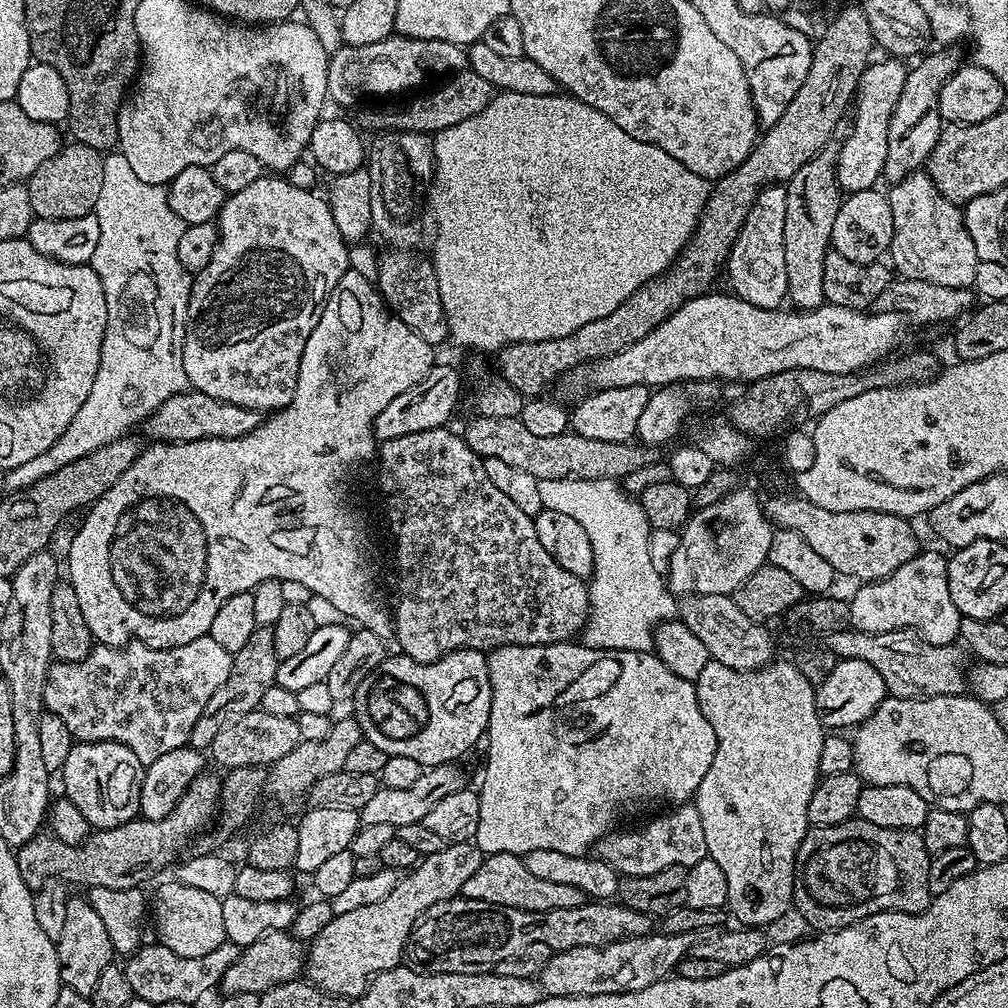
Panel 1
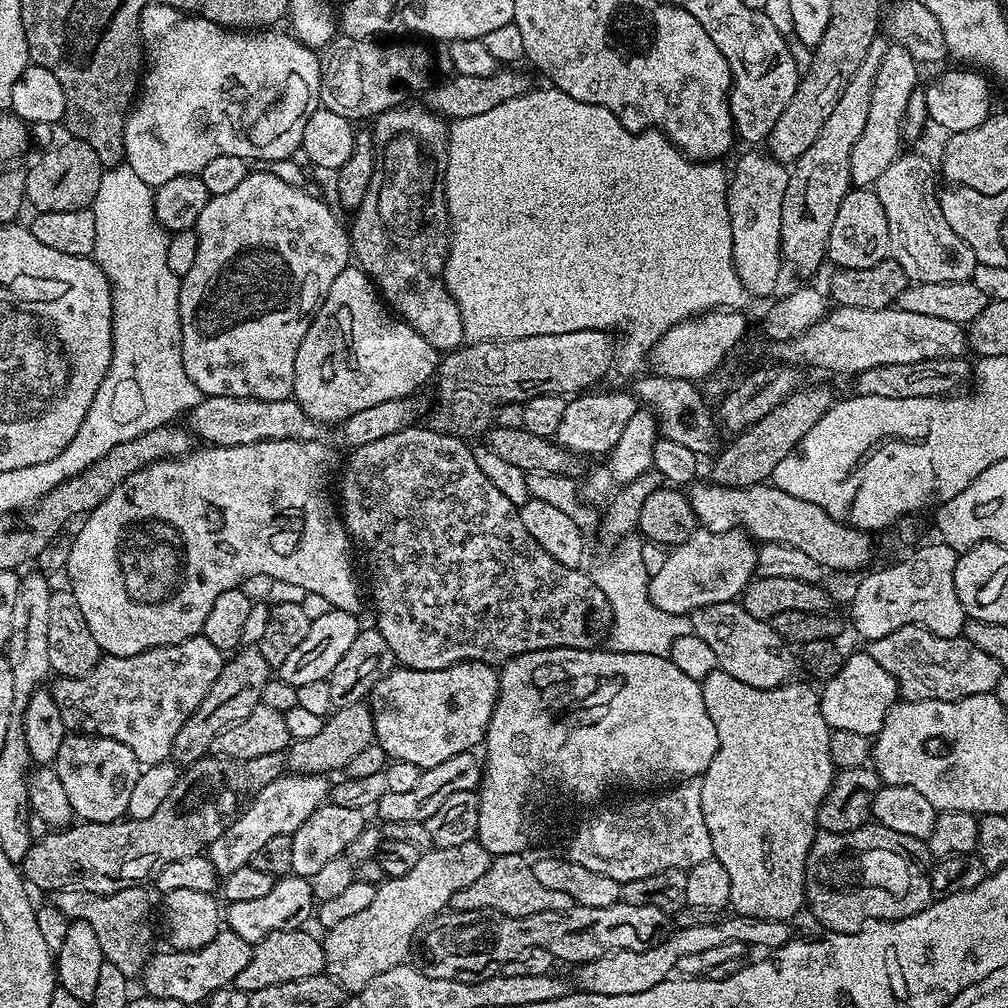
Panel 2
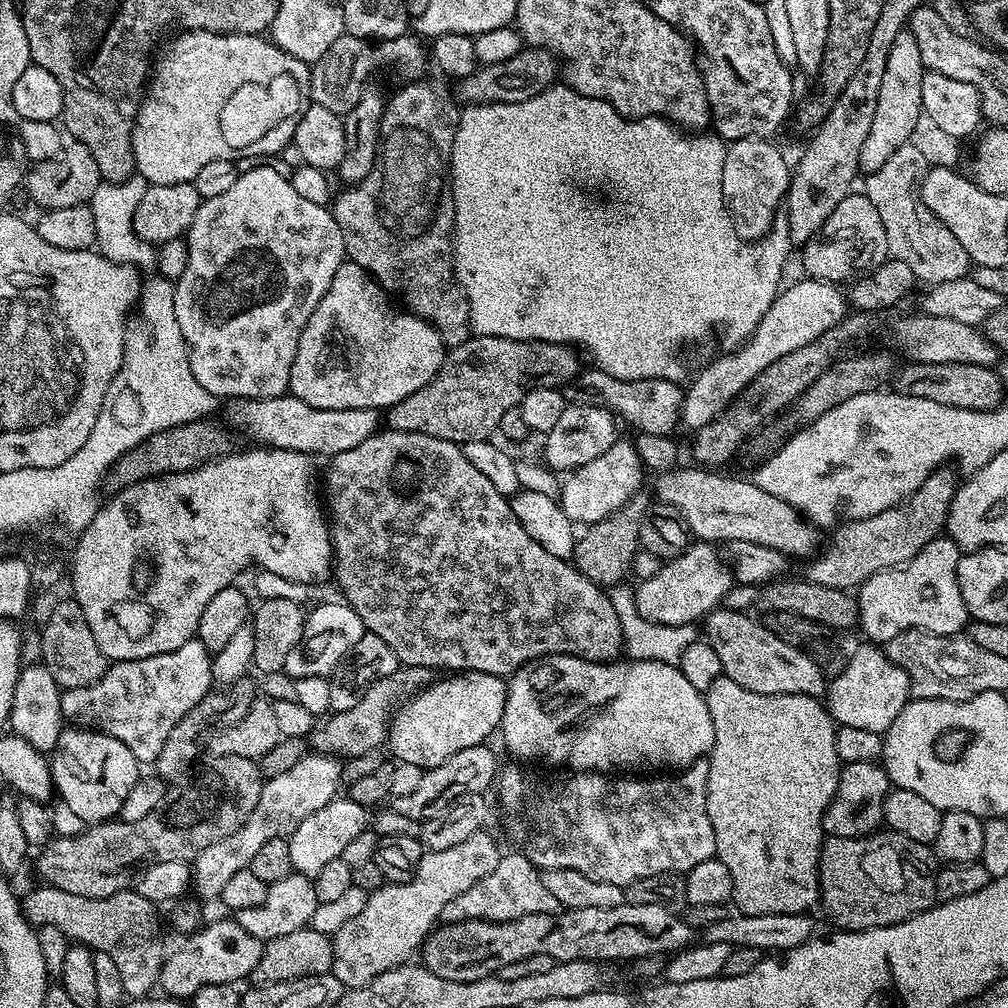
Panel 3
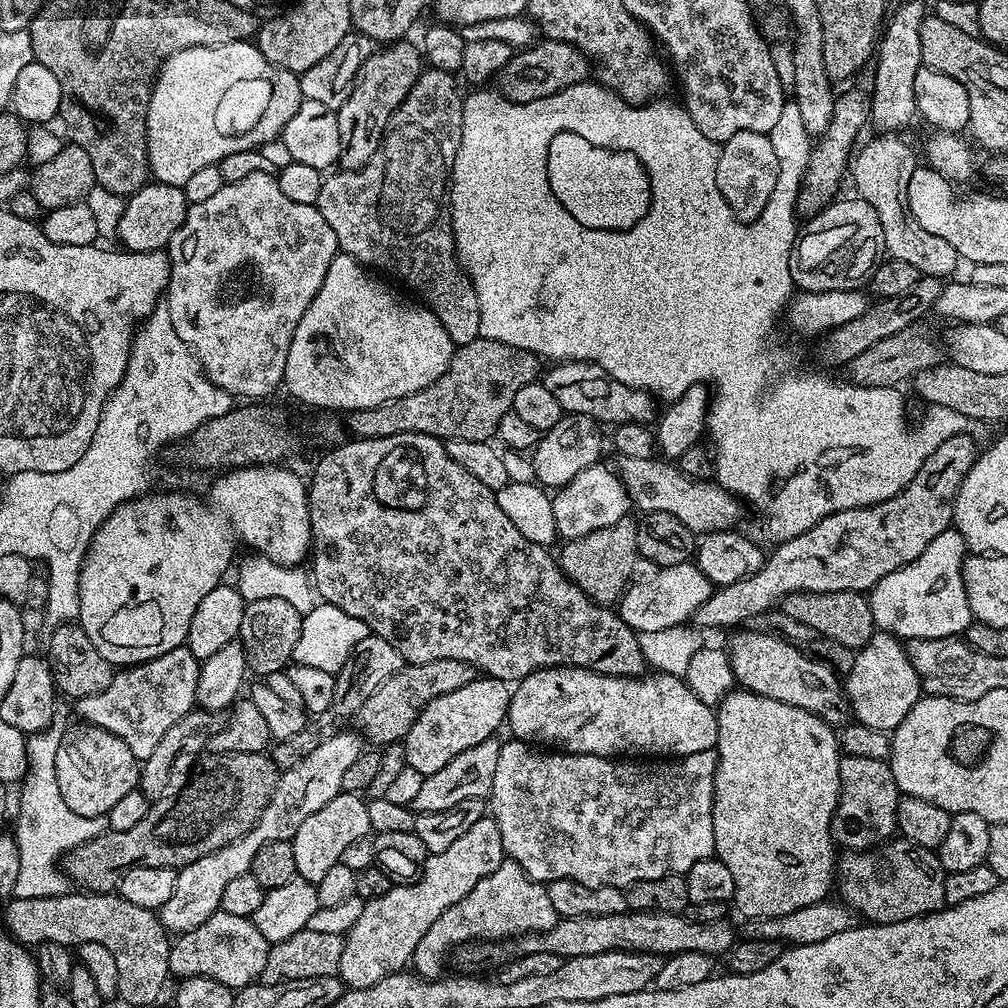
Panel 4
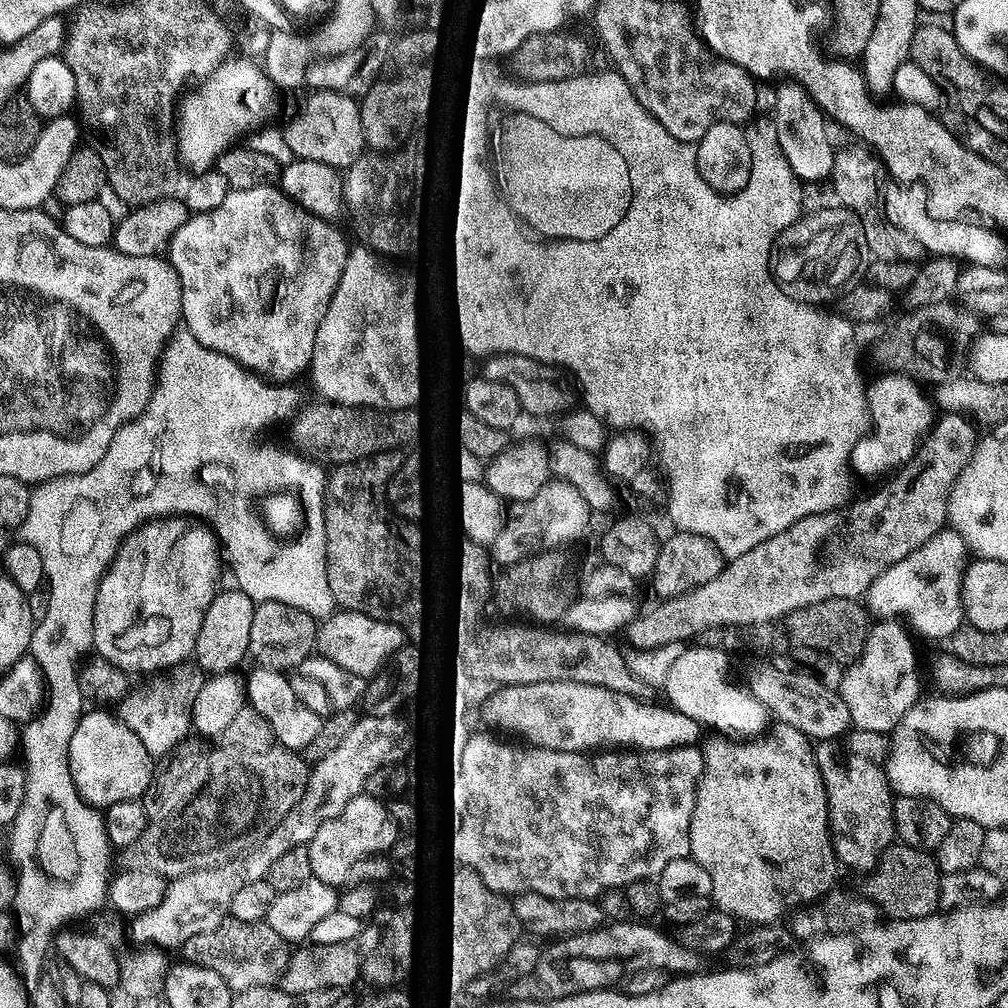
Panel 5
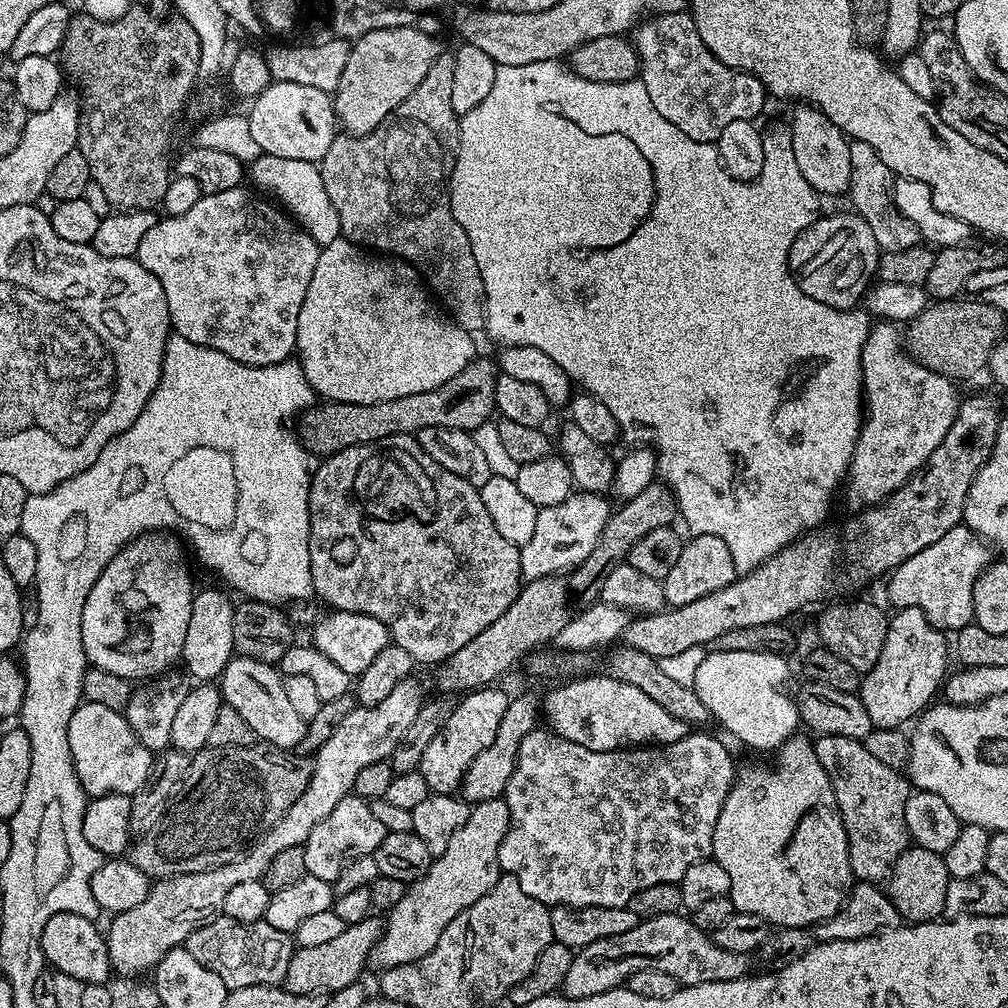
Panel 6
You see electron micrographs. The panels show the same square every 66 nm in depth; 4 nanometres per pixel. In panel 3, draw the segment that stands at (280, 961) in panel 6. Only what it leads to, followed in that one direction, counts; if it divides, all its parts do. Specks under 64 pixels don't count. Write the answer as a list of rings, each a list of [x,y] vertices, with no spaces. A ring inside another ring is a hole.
[[[234,918],[228,920],[216,920],[213,924],[208,924],[199,929],[195,933],[196,948],[180,948],[176,953],[169,955],[161,966],[159,987],[165,988],[167,995],[172,998],[190,998],[198,990],[202,990],[202,986],[207,984],[236,984],[240,980],[247,981],[251,977],[252,972],[258,966],[258,962],[262,958],[262,950],[265,941],[254,938],[254,934],[242,930],[242,926]]]

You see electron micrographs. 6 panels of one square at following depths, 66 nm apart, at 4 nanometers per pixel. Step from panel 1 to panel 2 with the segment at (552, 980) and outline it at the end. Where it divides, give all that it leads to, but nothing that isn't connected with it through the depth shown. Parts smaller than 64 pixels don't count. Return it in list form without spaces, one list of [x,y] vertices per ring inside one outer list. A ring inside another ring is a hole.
[[[735,914],[725,915],[722,922],[714,922],[710,926],[690,926],[676,928],[658,946],[650,950],[618,950],[610,954],[602,954],[602,958],[587,960],[584,964],[575,965],[577,989],[602,994],[603,996],[617,996],[618,994],[642,994],[642,990],[650,990],[650,986],[658,986],[669,979],[677,971],[678,962],[690,954],[700,954],[704,950],[711,950],[714,946],[738,942],[752,948],[769,948],[775,950],[793,939],[794,932],[783,920],[767,920],[766,918],[750,918]]]

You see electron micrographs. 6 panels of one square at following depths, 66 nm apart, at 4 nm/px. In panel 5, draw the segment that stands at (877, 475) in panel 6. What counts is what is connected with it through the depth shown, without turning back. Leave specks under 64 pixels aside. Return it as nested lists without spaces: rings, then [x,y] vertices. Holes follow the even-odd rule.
[[[880,374],[876,381],[867,385],[866,391],[869,397],[869,407],[872,413],[873,430],[863,440],[854,446],[852,451],[852,464],[868,474],[880,474],[893,470],[900,470],[916,455],[921,447],[922,441],[927,437],[930,429],[933,427],[932,408],[934,404],[931,399],[924,397],[924,392],[919,383],[910,376],[901,376],[899,374]]]

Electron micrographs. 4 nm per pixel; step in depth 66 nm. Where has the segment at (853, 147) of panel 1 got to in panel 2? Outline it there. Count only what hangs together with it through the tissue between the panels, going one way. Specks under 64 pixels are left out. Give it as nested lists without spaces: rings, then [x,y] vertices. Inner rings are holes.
[[[895,42],[889,43],[886,58],[882,58],[882,66],[878,66],[878,78],[874,78],[874,92],[870,94],[870,114],[866,117],[866,126],[858,142],[854,142],[852,182],[855,187],[875,185],[876,180],[882,178],[896,157],[901,155],[906,106],[910,106],[910,98],[918,90],[916,71],[918,65],[910,50]]]

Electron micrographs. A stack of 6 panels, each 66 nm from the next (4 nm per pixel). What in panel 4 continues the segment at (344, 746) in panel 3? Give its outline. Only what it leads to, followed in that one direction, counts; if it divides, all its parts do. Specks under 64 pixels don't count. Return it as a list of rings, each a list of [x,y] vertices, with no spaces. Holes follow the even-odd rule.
[[[435,660],[427,664],[406,664],[397,672],[392,674],[382,686],[366,698],[366,703],[356,715],[357,727],[363,735],[374,744],[387,746],[401,741],[410,726],[420,716],[420,712],[434,698],[441,697],[453,690],[461,689],[475,677],[475,670],[458,660]]]

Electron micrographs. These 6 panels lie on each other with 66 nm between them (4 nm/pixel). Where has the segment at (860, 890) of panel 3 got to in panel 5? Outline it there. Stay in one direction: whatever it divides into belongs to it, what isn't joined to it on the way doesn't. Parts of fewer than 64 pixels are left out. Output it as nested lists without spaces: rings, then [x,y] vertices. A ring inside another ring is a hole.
[[[903,842],[893,843],[876,862],[876,867],[867,873],[864,880],[863,895],[872,900],[885,917],[894,920],[913,920],[930,916],[940,908],[940,877],[942,873],[936,865],[935,855],[923,848],[911,848]]]

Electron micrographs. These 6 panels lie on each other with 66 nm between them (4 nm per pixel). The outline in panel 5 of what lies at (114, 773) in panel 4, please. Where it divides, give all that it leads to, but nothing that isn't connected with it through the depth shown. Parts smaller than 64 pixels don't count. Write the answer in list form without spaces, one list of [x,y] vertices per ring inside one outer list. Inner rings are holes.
[[[98,710],[85,711],[80,717],[80,721],[74,726],[74,732],[70,734],[70,740],[68,742],[68,777],[72,779],[72,787],[75,789],[77,796],[86,804],[92,805],[97,810],[106,810],[112,804],[117,804],[123,800],[135,800],[143,797],[143,792],[147,793],[150,788],[150,754],[145,748],[141,747],[139,740],[124,724],[121,724],[113,715],[100,714]]]

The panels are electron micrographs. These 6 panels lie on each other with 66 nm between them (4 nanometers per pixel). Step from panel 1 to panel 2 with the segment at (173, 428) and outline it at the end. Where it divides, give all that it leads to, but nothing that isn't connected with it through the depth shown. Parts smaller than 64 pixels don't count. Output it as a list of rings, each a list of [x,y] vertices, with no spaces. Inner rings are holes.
[[[204,396],[198,406],[187,413],[186,424],[193,437],[208,446],[252,445],[266,440],[314,440],[321,435],[317,421],[308,417],[302,406],[292,398],[259,400],[237,396]]]

